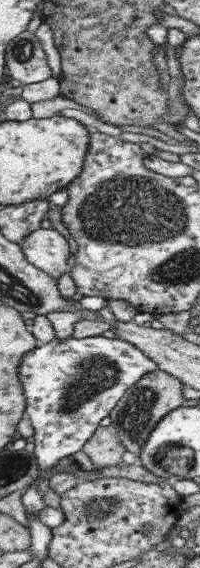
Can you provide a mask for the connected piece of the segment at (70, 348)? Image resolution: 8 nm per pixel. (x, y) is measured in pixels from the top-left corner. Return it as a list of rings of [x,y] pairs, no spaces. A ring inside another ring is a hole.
[[[110,334],[81,339],[70,337],[64,340],[56,337],[47,343],[40,343],[38,348],[34,348],[34,352],[26,354],[26,360],[22,360],[20,372],[22,372],[22,384],[26,388],[26,398],[28,398],[26,414],[34,428],[34,452],[41,464],[41,476],[37,480],[52,480],[53,477],[49,474],[55,469],[58,461],[82,451],[100,427],[100,422],[106,416],[111,416],[114,407],[126,392],[147,372],[158,369],[160,369],[158,364],[137,346]]]

